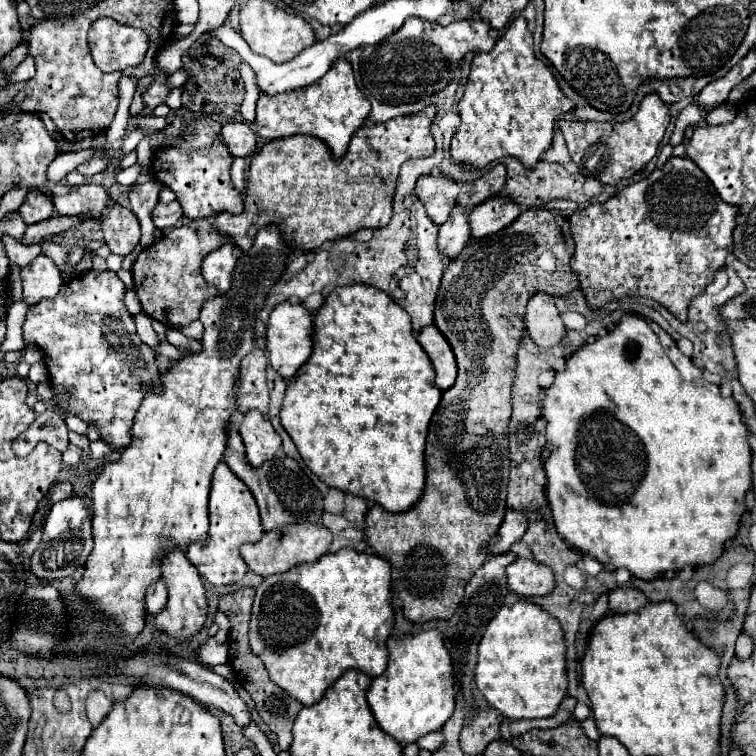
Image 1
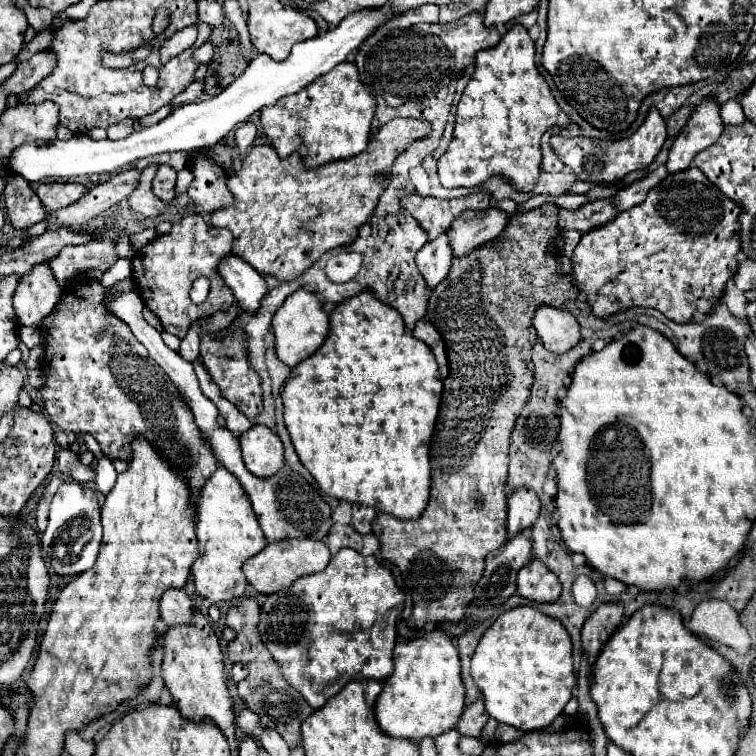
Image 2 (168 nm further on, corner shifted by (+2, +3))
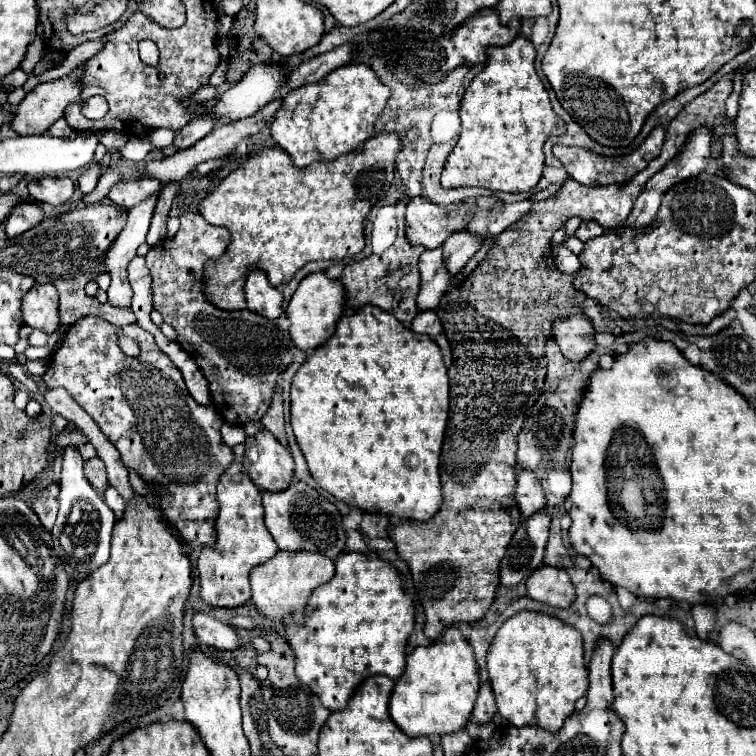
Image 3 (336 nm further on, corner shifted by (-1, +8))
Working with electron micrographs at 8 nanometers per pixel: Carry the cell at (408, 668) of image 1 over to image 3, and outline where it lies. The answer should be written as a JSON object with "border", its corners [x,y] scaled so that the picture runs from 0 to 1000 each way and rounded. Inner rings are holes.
{"border":[[[593,831],[582,847],[569,854],[553,854],[537,868],[534,892],[524,899],[516,921],[516,950],[540,974],[587,974],[614,966],[632,921],[632,886],[624,854],[606,831]]]}

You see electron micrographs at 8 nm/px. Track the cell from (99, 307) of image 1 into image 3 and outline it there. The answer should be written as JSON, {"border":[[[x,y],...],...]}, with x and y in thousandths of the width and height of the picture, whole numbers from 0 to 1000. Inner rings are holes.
{"border":[[[111,418],[93,431],[79,460],[66,474],[66,487],[53,503],[61,508],[63,516],[90,516],[90,521],[124,553],[140,579],[148,582],[148,587],[156,593],[167,619],[180,622],[193,640],[220,643],[220,651],[225,656],[212,661],[212,669],[217,669],[217,683],[254,725],[265,728],[270,720],[280,720],[283,688],[288,677],[286,638],[294,630],[296,619],[302,619],[302,614],[310,608],[310,601],[291,577],[294,556],[286,542],[262,534],[251,524],[238,489],[206,458],[198,439],[188,437],[180,426],[169,431],[151,431],[132,418]],[[161,444],[183,452],[183,471],[167,471],[161,466],[161,460],[156,458],[156,447]]]}

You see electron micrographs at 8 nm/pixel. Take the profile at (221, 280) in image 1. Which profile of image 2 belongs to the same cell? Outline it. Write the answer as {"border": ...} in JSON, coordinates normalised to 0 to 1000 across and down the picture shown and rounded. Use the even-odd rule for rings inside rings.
{"border":[[[303,337],[292,345],[290,361],[306,380],[319,409],[337,417],[345,406],[348,393],[356,388],[351,369],[324,343],[311,337]]]}

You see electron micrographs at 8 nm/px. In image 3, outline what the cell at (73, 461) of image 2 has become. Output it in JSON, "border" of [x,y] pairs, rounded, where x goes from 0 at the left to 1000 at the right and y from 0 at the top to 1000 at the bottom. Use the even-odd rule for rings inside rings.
{"border":[[[124,603],[124,606],[119,606],[119,608],[111,608],[111,627],[114,627],[116,638],[135,653],[138,646],[143,643],[138,611],[135,611],[130,603]]]}

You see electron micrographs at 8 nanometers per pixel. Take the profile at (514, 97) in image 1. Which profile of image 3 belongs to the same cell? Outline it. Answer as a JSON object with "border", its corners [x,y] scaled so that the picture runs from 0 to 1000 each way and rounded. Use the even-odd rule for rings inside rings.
{"border":[[[683,48],[669,61],[646,63],[643,87],[624,106],[608,138],[611,175],[601,198],[593,204],[593,212],[585,225],[587,249],[638,246],[638,249],[667,251],[667,254],[698,254],[701,249],[712,243],[717,233],[717,222],[720,222],[717,190],[722,188],[728,177],[743,180],[749,169],[746,169],[743,156],[728,140],[728,124],[709,98],[706,77],[709,77],[706,58],[696,48]]]}

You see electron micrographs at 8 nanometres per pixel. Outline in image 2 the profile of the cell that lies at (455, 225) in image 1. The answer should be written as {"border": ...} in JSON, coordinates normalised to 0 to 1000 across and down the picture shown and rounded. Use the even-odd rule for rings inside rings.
{"border":[[[586,308],[575,319],[567,319],[549,337],[552,356],[557,358],[557,364],[560,364],[567,382],[575,382],[591,366],[594,353],[597,353],[597,343],[599,343],[599,337],[597,337],[591,308]]]}

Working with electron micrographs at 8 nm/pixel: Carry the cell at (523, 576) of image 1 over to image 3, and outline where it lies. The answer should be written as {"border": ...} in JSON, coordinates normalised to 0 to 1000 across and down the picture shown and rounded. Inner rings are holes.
{"border":[[[714,749],[696,767],[696,783],[704,794],[749,804],[759,794],[759,772],[746,751]]]}

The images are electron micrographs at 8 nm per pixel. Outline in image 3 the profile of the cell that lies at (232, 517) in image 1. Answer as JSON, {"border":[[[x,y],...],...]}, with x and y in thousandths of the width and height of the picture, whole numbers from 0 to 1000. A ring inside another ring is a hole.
{"border":[[[307,611],[302,622],[291,630],[286,643],[288,656],[288,685],[286,685],[286,717],[270,722],[262,735],[262,765],[267,794],[278,802],[320,802],[331,794],[328,759],[333,749],[352,743],[368,730],[368,722],[349,693],[347,656],[333,640],[331,630],[323,624],[320,611]]]}

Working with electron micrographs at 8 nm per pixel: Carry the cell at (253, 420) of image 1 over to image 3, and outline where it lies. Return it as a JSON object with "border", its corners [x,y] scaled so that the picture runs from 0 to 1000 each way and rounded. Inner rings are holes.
{"border":[[[344,569],[341,574],[328,577],[323,590],[325,590],[325,598],[323,598],[320,614],[328,624],[328,630],[333,632],[333,638],[339,640],[339,646],[357,648],[357,651],[368,651],[368,648],[381,646],[386,627],[389,627],[389,608],[386,608],[384,595],[376,587],[370,587],[362,579],[362,574],[357,574],[354,569]]]}

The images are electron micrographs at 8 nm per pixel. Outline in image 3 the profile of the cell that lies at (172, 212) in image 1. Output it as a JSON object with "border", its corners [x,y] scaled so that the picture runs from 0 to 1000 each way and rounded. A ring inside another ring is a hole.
{"border":[[[169,238],[169,241],[156,241],[153,246],[148,246],[148,251],[143,254],[143,262],[156,270],[156,272],[167,272],[175,275],[185,267],[190,267],[193,262],[198,262],[201,257],[206,257],[214,249],[214,243],[206,243],[206,238]]]}

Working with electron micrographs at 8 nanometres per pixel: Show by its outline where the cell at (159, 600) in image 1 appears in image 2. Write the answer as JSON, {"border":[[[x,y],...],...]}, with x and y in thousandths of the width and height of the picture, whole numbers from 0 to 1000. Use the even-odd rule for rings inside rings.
{"border":[[[224,779],[213,790],[213,819],[210,835],[226,832],[237,824],[255,824],[255,800],[242,779]]]}

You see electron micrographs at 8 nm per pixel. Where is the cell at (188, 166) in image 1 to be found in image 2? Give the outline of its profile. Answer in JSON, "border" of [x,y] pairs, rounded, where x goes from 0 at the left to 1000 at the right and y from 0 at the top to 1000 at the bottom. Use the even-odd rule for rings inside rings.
{"border":[[[263,208],[255,213],[255,218],[250,218],[250,224],[255,226],[258,237],[250,245],[247,255],[258,266],[261,282],[282,282],[308,269],[308,258],[298,245],[300,229],[282,210]]]}

